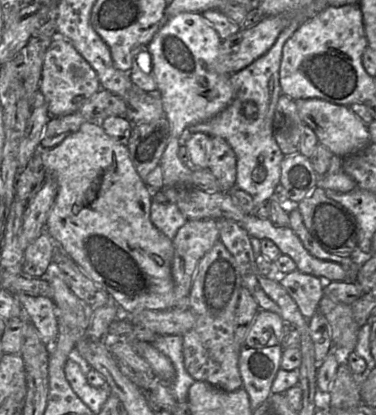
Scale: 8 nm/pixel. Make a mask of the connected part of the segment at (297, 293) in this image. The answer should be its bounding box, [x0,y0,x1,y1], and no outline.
[276,270,325,320]

